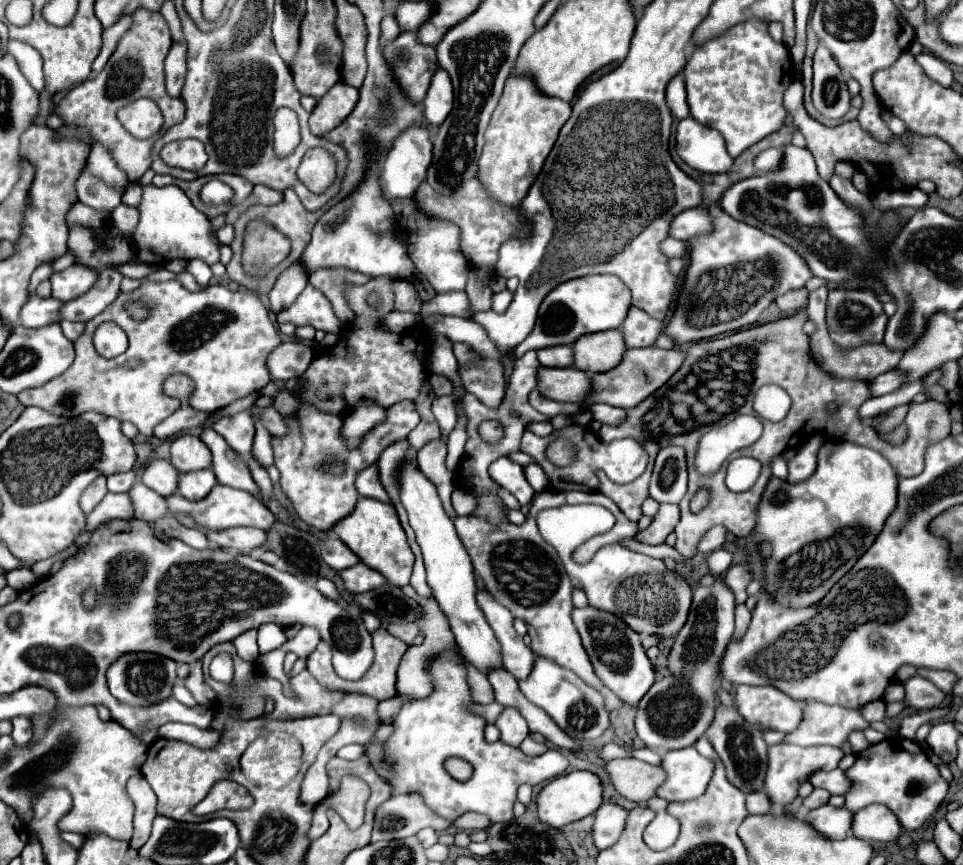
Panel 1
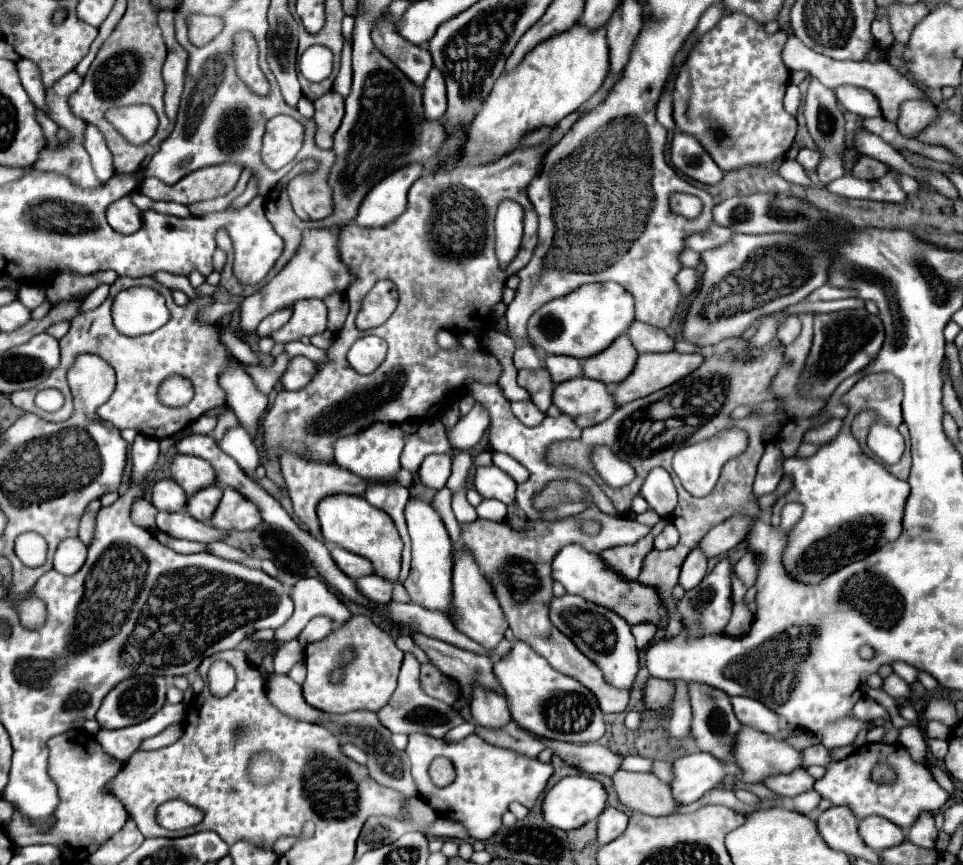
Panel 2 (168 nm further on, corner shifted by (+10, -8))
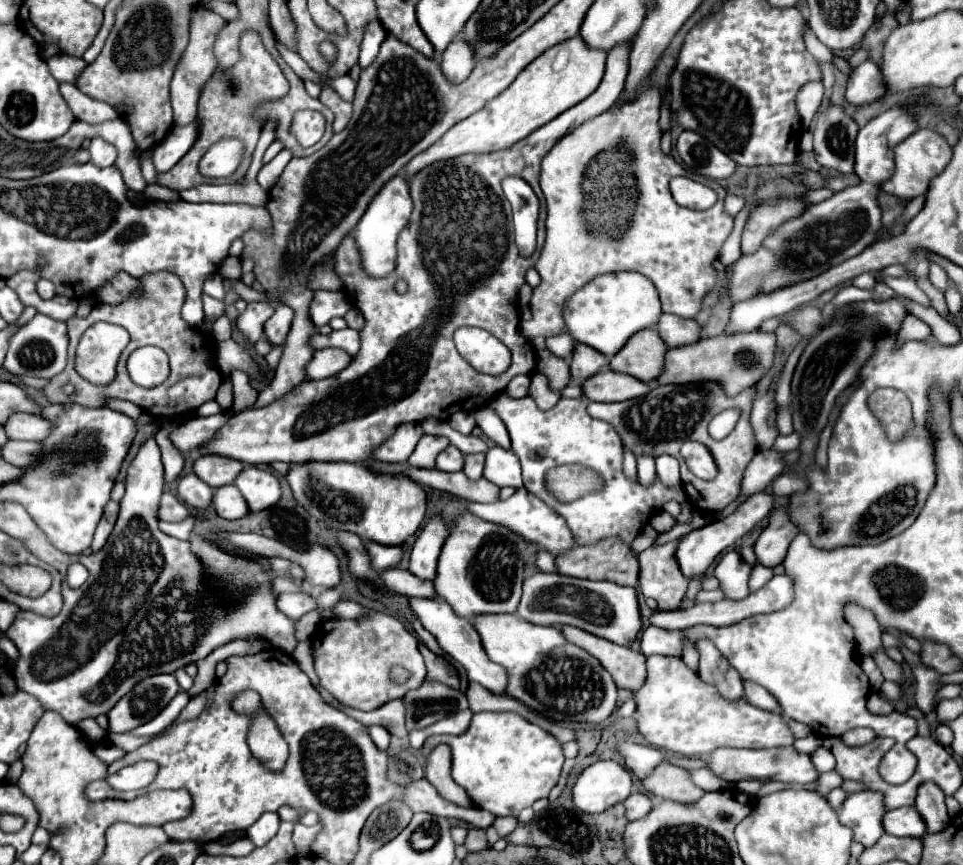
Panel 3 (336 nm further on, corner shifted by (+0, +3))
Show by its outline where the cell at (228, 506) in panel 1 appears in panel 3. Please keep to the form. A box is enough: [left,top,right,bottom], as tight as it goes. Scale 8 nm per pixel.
[235,465,281,511]

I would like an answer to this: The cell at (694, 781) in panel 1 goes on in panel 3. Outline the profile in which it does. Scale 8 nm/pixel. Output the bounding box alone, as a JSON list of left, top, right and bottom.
[707,747,819,783]

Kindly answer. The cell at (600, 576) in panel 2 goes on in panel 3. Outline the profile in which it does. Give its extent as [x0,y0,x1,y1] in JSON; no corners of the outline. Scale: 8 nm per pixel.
[467,487,573,555]

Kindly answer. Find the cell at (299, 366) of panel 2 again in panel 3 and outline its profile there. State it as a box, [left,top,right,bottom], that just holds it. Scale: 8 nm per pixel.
[307,349,353,379]

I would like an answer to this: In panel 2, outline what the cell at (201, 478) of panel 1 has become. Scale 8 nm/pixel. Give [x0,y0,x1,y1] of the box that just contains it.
[185,484,221,522]

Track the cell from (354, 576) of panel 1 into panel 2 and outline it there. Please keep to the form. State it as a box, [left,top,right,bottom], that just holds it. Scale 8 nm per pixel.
[355,574,393,604]

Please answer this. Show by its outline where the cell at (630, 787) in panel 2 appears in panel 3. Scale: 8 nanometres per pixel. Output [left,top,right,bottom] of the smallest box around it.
[643,761,705,803]

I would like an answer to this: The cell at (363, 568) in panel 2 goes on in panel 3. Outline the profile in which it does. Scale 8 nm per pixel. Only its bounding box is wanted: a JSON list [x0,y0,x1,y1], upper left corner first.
[367,543,403,573]

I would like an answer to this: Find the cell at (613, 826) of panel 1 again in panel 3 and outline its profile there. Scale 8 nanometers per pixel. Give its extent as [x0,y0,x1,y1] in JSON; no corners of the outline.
[623,793,653,821]

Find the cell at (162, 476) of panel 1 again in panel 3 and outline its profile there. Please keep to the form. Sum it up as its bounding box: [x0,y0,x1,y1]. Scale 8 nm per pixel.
[177,473,213,509]

